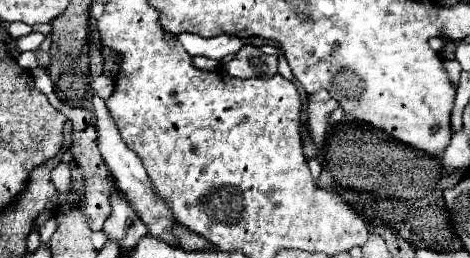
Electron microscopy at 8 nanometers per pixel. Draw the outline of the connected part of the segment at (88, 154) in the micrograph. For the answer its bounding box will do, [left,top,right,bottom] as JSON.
[31,67,117,231]

